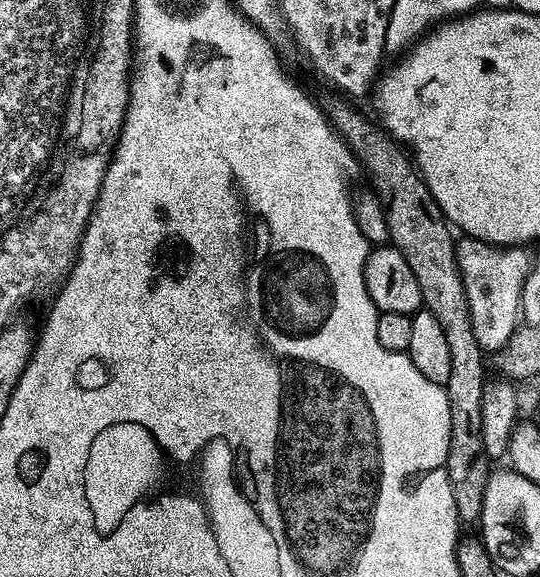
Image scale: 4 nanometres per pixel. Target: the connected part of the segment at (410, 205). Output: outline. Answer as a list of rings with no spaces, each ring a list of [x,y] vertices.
[[[337,108],[331,112],[331,123],[340,133],[341,139],[360,158],[364,167],[366,164],[373,174],[378,188],[376,191],[383,197],[392,247],[397,248],[399,254],[407,258],[407,266],[415,270],[421,303],[428,312],[435,314],[439,326],[443,326],[447,350],[451,354],[451,374],[447,374],[447,382],[443,386],[451,410],[451,438],[445,469],[451,482],[451,494],[455,494],[458,521],[462,525],[476,525],[481,519],[483,494],[487,490],[491,471],[491,457],[487,454],[487,446],[483,446],[483,390],[487,383],[487,356],[472,330],[471,306],[468,305],[464,279],[457,265],[454,233],[441,215],[425,181],[415,171],[410,157],[404,151],[399,152],[392,139],[384,140],[369,125],[369,120],[363,113],[351,108]]]

